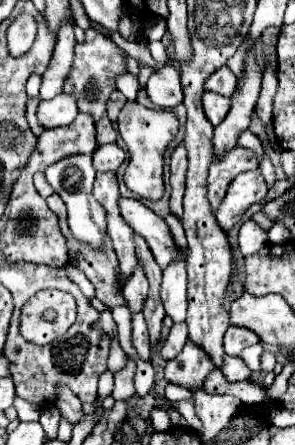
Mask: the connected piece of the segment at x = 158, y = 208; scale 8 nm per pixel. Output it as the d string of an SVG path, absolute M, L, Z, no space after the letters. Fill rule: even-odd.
M165 188L165 194L161 200L147 200L147 198L141 198L141 202L145 202L147 206L151 206L153 212L157 214L163 214L163 218L169 214L169 188Z

